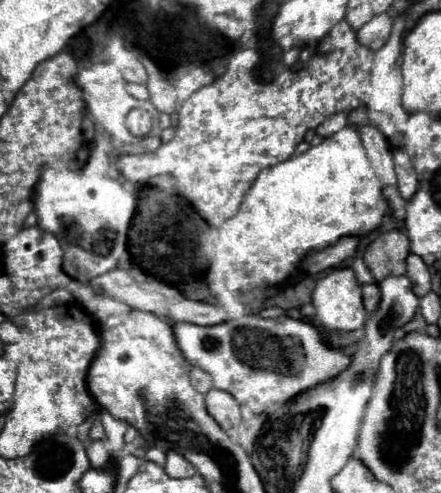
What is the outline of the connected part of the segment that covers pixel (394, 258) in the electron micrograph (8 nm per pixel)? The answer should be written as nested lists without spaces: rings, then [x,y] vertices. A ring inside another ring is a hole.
[[[391,229],[391,231],[385,231],[381,233],[365,251],[363,259],[365,259],[365,265],[369,267],[369,271],[375,275],[377,281],[381,281],[383,277],[387,275],[405,275],[405,269],[407,269],[407,259],[409,255],[409,237],[403,229]]]

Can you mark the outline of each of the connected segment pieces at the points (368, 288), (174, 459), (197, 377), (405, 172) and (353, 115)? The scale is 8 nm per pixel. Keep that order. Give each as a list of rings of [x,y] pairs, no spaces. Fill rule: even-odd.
[[[361,285],[363,295],[363,307],[367,313],[373,313],[379,305],[379,287],[377,285]]]
[[[167,451],[165,473],[171,477],[191,477],[197,471],[191,467],[191,463],[187,463],[187,459],[183,459],[183,455],[179,455],[175,451]]]
[[[191,367],[189,377],[191,377],[191,385],[193,385],[199,393],[207,393],[207,391],[213,387],[213,385],[211,385],[211,377],[209,377],[203,369],[199,369],[199,367]]]
[[[405,153],[397,155],[397,167],[395,167],[395,173],[397,173],[397,187],[399,187],[399,193],[405,201],[409,201],[417,187],[419,187],[419,179],[417,179],[417,173],[409,161],[409,157]]]
[[[359,107],[359,109],[355,109],[355,111],[349,113],[349,125],[361,127],[361,125],[365,125],[365,123],[369,123],[369,119],[367,119],[367,109],[365,109],[365,107]]]

